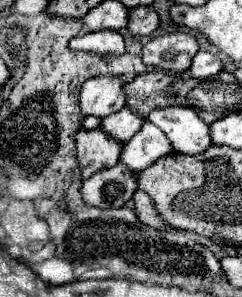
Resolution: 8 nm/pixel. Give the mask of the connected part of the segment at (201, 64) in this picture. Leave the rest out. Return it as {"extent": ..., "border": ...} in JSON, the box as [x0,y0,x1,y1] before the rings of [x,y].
{"extent":[188,51,222,79],"border":[[[198,51],[196,57],[194,57],[192,63],[190,63],[188,75],[190,75],[190,77],[196,77],[196,79],[208,79],[208,77],[218,75],[220,71],[222,71],[222,61],[220,61],[218,55]]]}

